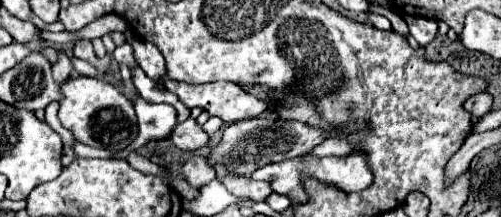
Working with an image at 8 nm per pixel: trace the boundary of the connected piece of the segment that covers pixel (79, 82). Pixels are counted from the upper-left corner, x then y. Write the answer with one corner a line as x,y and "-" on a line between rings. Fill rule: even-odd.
75,77
61,85
63,99
59,105
59,119
65,129
73,133
85,145
107,149
113,153
125,151
137,139
137,117
133,111
133,103
113,85
91,79
91,77

